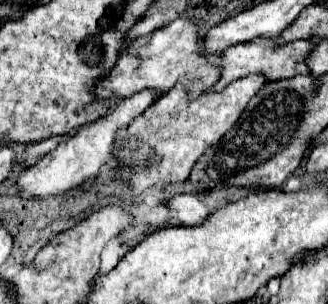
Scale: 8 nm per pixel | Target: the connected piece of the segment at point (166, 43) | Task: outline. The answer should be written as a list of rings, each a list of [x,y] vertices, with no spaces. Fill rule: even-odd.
[[[177,18],[165,28],[159,28],[147,36],[133,40],[107,78],[95,86],[93,94],[103,100],[119,100],[129,98],[141,90],[157,90],[157,98],[171,90],[177,82],[185,82],[185,90],[193,90],[193,94],[201,94],[201,90],[209,90],[219,78],[219,66],[211,64],[211,60],[201,54],[201,38],[199,24],[193,20]]]

